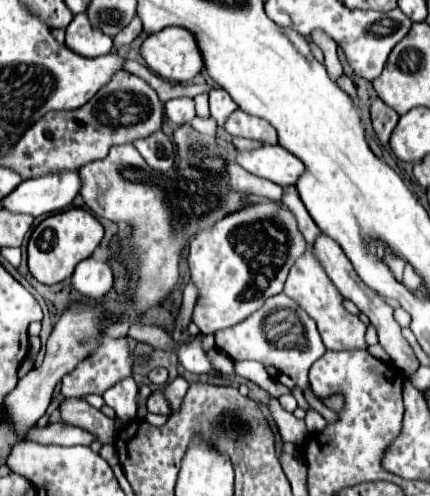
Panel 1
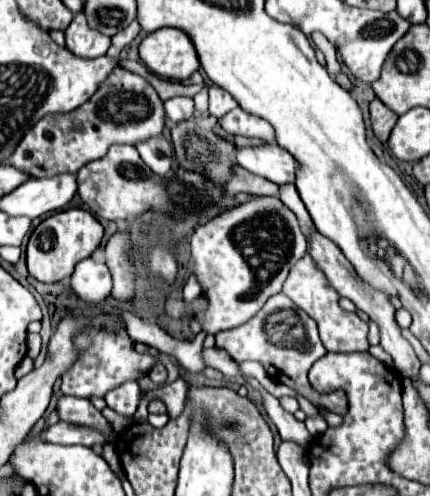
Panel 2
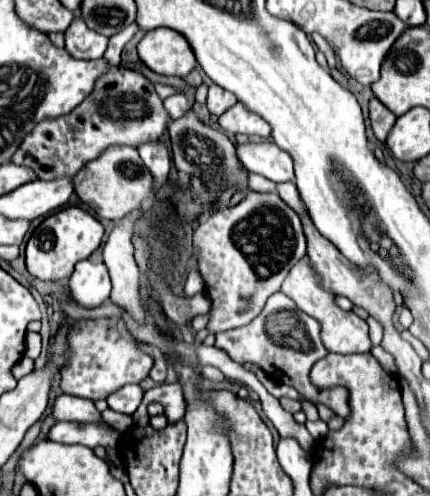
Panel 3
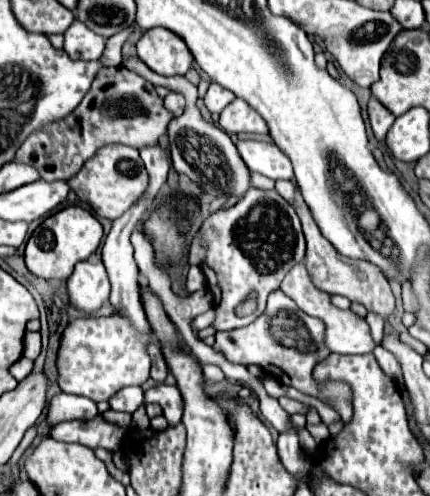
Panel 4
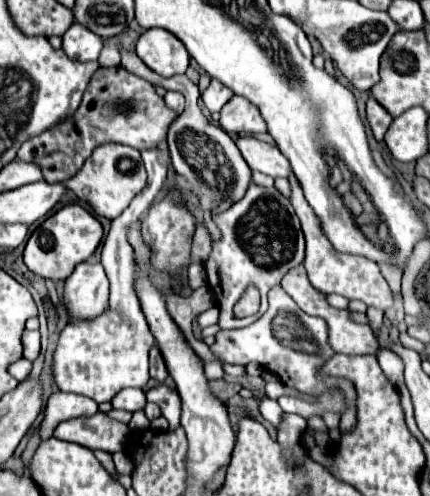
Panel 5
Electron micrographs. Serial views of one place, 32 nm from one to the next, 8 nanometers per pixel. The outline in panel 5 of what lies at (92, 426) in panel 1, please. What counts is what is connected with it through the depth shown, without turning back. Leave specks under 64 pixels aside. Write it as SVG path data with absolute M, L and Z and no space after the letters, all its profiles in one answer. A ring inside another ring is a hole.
M54 392L46 402L44 418L38 428L40 442L48 440L60 422L64 422L68 418L78 418L78 416L92 416L96 412L98 412L98 404L88 396Z

